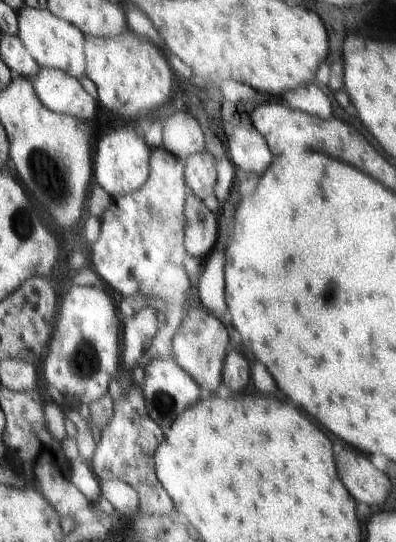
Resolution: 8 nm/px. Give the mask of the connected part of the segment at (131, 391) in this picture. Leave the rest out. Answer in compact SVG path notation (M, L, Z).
M131 383L124 390L124 396L116 402L110 424L100 434L90 464L91 470L102 480L122 480L132 486L139 496L139 511L156 516L170 514L175 510L174 504L156 476L153 461L154 451L164 437L160 426L148 416L142 389L138 384Z

